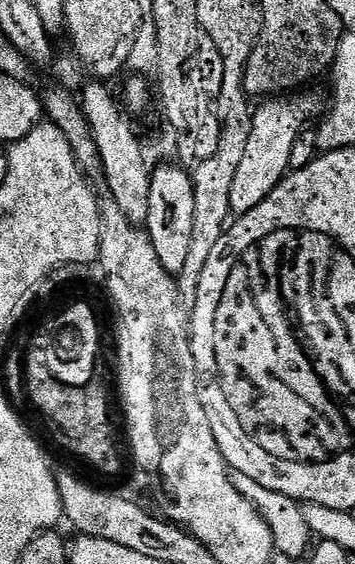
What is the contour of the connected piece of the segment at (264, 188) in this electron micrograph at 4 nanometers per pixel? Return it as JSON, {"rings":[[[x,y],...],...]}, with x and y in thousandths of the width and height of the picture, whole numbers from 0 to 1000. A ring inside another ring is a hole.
{"rings":[[[859,163],[772,170],[738,179],[727,186],[735,190],[713,195],[696,270],[685,270],[685,291],[673,291],[673,300],[662,305],[662,319],[651,326],[651,369],[659,381],[693,379],[707,376],[707,369],[741,362],[741,355],[755,351],[794,316],[817,307],[820,262],[831,262],[831,248],[845,241],[848,232],[907,207],[910,188],[904,195],[901,170],[848,165]]]}

